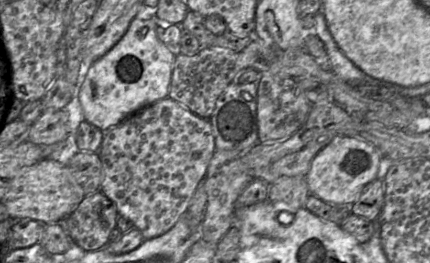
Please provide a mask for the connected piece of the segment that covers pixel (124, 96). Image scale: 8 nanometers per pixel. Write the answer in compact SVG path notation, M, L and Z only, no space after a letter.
M135 17L123 37L105 55L93 61L78 91L85 121L102 131L119 125L129 116L168 97L176 55L157 37L153 19Z

